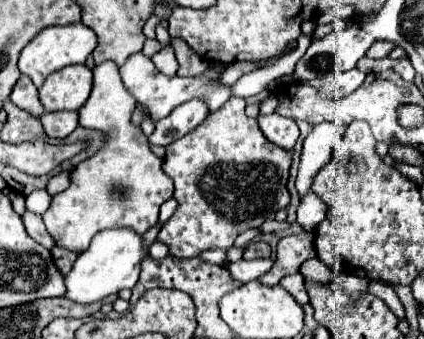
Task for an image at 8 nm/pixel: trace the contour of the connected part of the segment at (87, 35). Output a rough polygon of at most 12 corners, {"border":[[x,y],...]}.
{"border":[[83,23],[47,27],[21,51],[19,71],[41,87],[85,63],[97,45]]}

